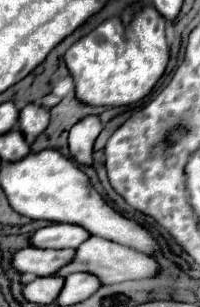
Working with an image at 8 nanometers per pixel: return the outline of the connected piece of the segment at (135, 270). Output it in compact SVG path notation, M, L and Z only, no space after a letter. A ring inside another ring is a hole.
M89 237L85 243L81 243L81 247L77 247L75 259L65 265L57 275L67 277L69 273L75 271L87 271L93 273L101 279L103 285L111 285L111 283L123 283L123 281L135 281L135 279L149 279L149 277L157 277L159 275L159 263L153 257L147 257L135 249L123 247L119 243L113 243L109 239L101 239L101 237ZM105 245L109 247L109 251L105 253Z

